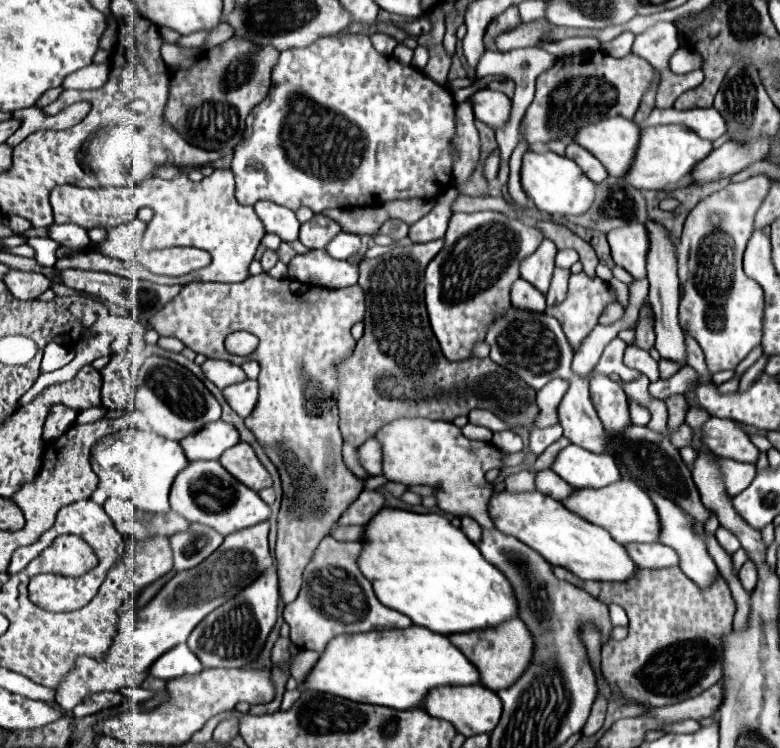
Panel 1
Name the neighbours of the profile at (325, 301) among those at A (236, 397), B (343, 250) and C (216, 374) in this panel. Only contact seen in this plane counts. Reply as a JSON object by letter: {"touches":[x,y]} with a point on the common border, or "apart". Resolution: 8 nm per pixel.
{"A":{"touches":[257,398]},"B":"apart","C":{"touches":[226,360]}}

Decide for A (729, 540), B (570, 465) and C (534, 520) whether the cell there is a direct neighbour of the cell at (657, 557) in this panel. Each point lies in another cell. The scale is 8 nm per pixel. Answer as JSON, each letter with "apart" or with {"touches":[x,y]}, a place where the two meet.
{"A":"apart","B":"apart","C":{"touches":[630,557]}}

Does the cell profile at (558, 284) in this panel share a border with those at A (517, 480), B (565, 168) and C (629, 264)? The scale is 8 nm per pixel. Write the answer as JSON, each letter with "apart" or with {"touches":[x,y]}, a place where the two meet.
{"A":"apart","B":"apart","C":"apart"}

